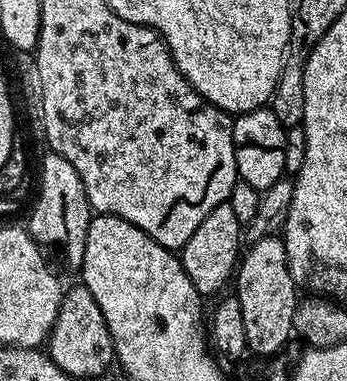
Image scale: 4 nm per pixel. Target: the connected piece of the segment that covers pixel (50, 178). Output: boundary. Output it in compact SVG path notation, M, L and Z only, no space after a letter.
M46 153L42 159L42 184L38 187L38 200L30 211L28 222L28 230L34 242L46 249L55 247L74 269L81 268L84 241L88 237L91 218L92 208L76 169L72 169L64 157Z

